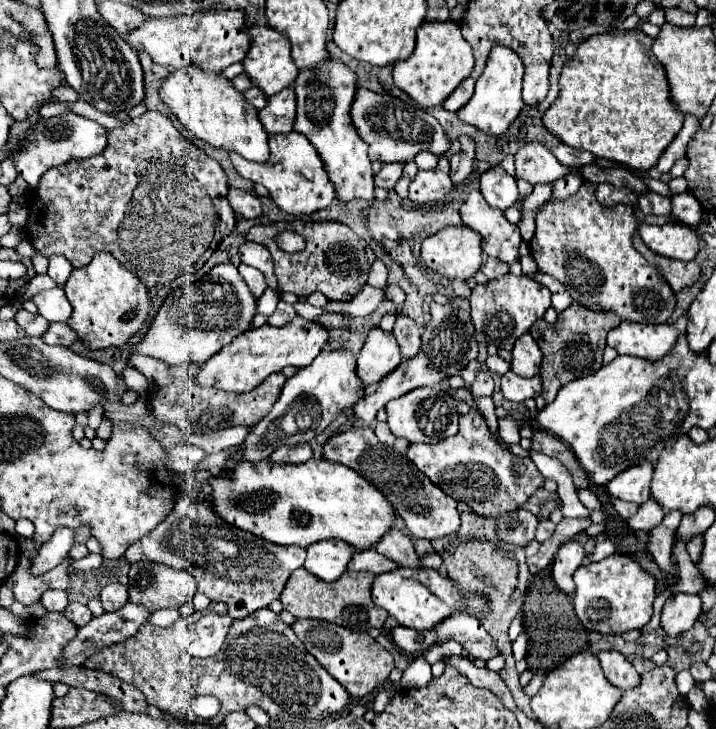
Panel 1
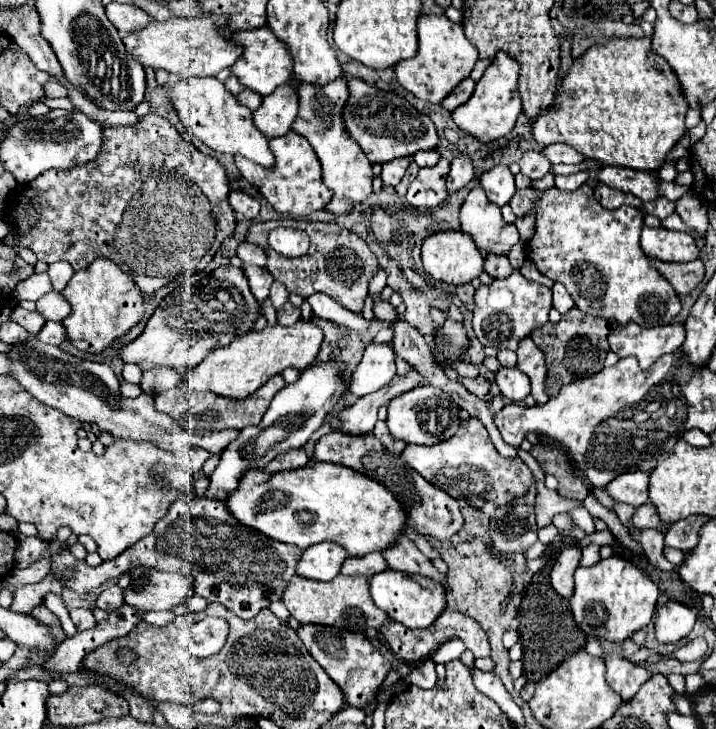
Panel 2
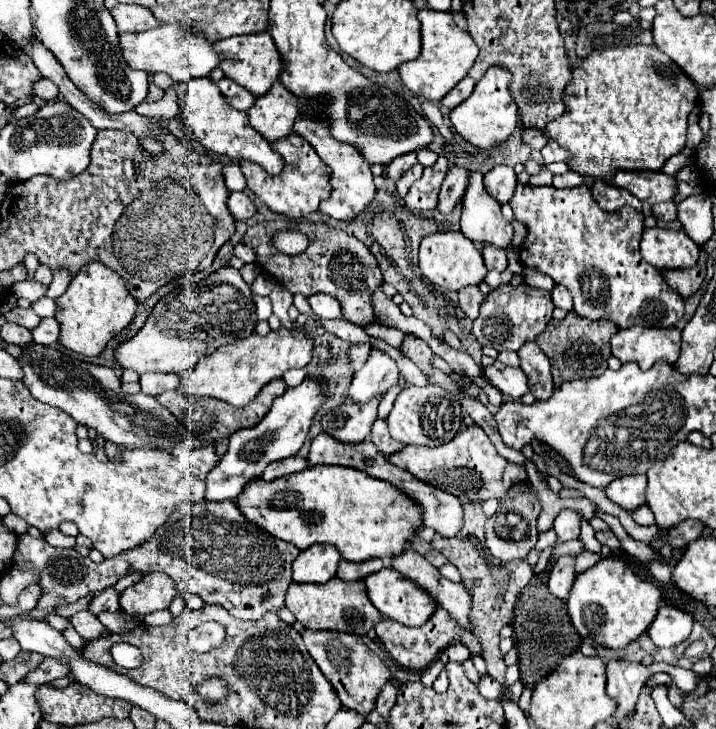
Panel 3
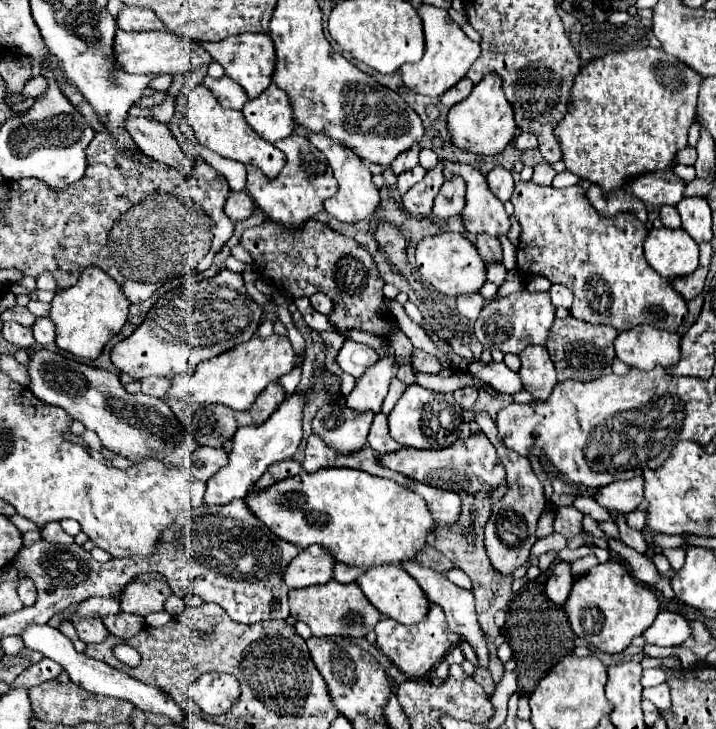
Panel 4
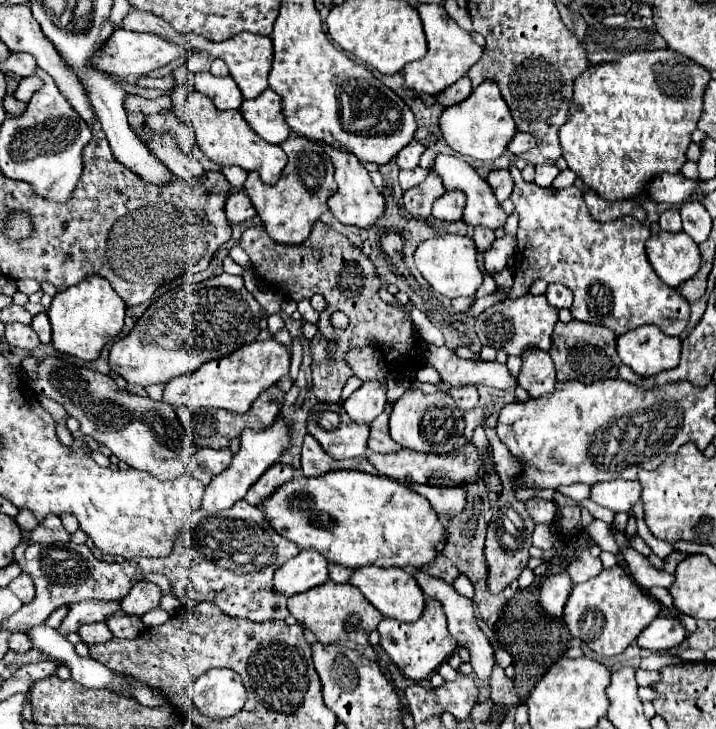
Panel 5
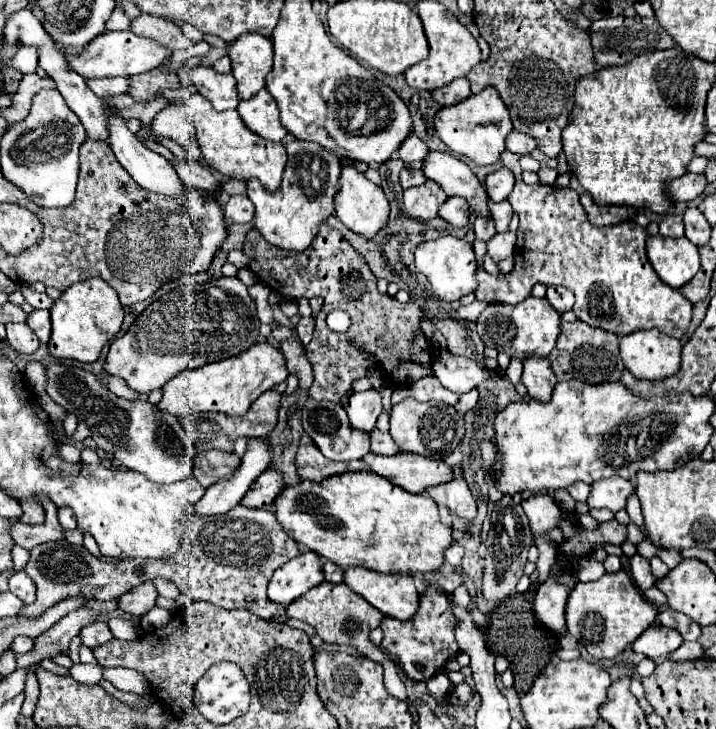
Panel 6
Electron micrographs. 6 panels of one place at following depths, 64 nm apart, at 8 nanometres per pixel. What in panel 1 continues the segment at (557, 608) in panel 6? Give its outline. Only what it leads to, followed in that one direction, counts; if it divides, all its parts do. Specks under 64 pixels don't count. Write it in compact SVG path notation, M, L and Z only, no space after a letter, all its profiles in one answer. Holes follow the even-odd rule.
M568 540L560 546L560 550L554 558L554 564L552 564L552 578L558 584L558 588L564 590L566 594L574 592L572 574L582 564L584 558L586 558L584 546L578 540Z

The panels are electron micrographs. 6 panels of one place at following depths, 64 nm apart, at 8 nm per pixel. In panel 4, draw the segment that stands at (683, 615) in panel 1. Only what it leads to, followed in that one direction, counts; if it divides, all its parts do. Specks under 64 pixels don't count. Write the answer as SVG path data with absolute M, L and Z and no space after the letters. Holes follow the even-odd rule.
M662 610L654 624L642 634L648 644L656 646L680 646L690 636L690 622L678 612Z

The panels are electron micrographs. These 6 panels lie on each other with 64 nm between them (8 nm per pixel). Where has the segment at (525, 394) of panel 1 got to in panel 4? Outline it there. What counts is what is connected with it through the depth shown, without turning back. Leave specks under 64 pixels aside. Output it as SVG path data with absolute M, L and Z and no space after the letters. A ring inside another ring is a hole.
M472 362L468 368L470 374L474 374L476 378L480 378L482 382L486 382L488 386L492 386L494 390L498 390L500 394L518 394L524 390L524 384L520 380L520 372L514 372L510 368L502 368L502 362Z

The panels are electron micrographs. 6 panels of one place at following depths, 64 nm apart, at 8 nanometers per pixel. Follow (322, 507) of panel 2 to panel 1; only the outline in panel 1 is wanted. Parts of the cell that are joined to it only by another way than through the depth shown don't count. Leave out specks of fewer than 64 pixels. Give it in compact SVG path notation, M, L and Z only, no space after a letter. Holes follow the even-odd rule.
M242 462L236 464L230 476L230 480L224 476L212 478L218 480L218 494L212 492L212 496L206 498L212 510L222 516L226 524L234 524L236 528L274 544L308 548L314 542L338 538L352 544L356 550L368 550L392 528L392 504L368 480L338 462Z

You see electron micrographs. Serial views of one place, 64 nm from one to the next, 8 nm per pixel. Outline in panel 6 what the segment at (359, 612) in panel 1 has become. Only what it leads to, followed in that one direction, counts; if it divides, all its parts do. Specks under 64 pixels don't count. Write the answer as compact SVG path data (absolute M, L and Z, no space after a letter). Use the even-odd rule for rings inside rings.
M322 582L322 584L314 586L310 592L306 592L304 596L300 596L294 604L288 604L286 614L290 618L296 618L296 620L310 624L326 644L350 644L356 650L360 650L364 656L368 656L370 660L382 664L384 666L384 678L388 682L400 680L396 674L396 664L378 646L374 646L368 638L370 630L380 626L384 614L380 610L376 610L374 606L370 606L362 596L352 592L346 584Z

